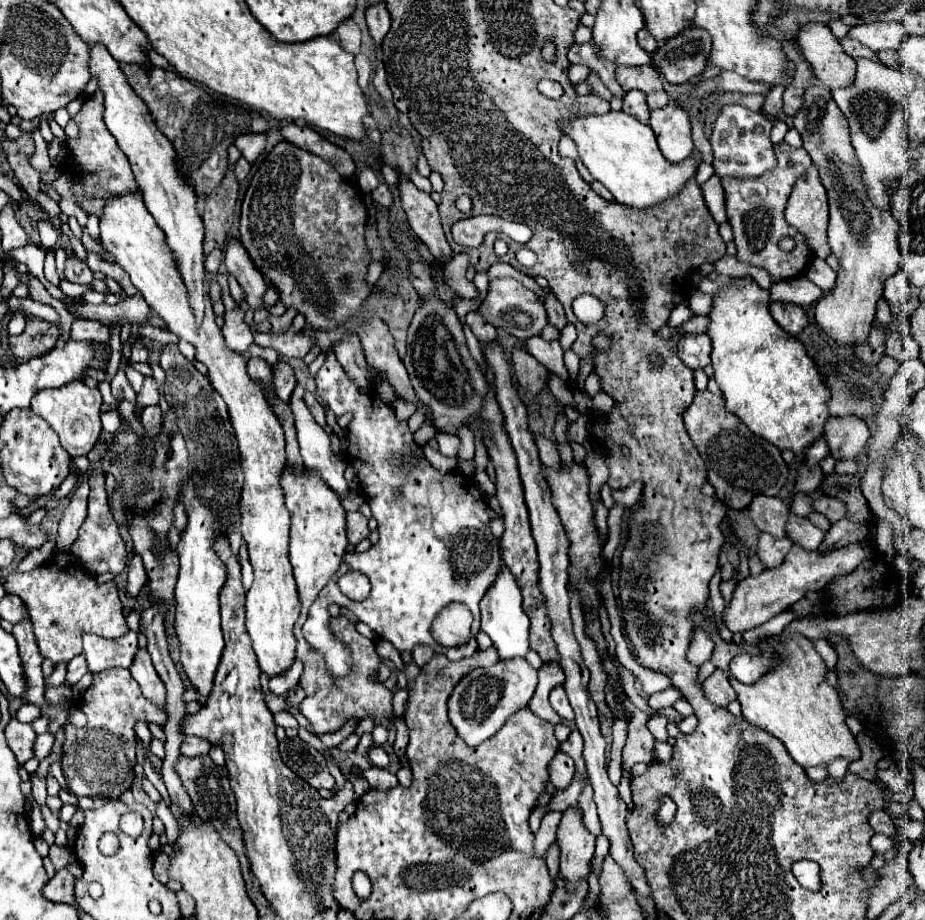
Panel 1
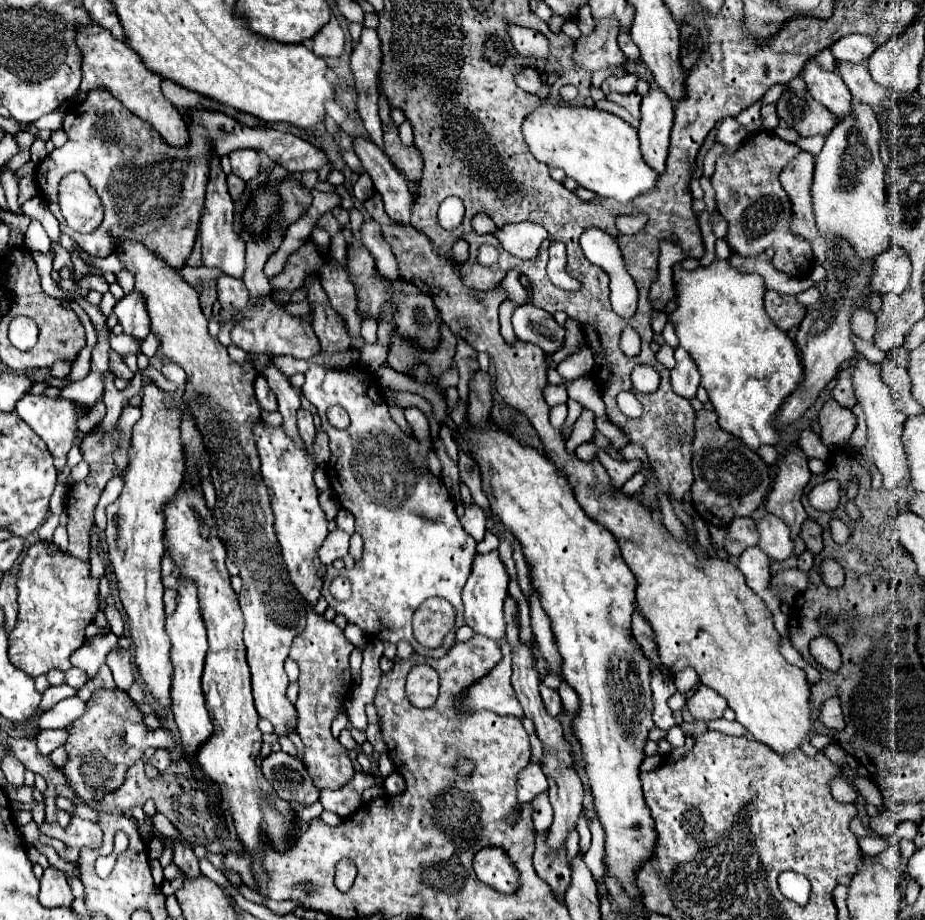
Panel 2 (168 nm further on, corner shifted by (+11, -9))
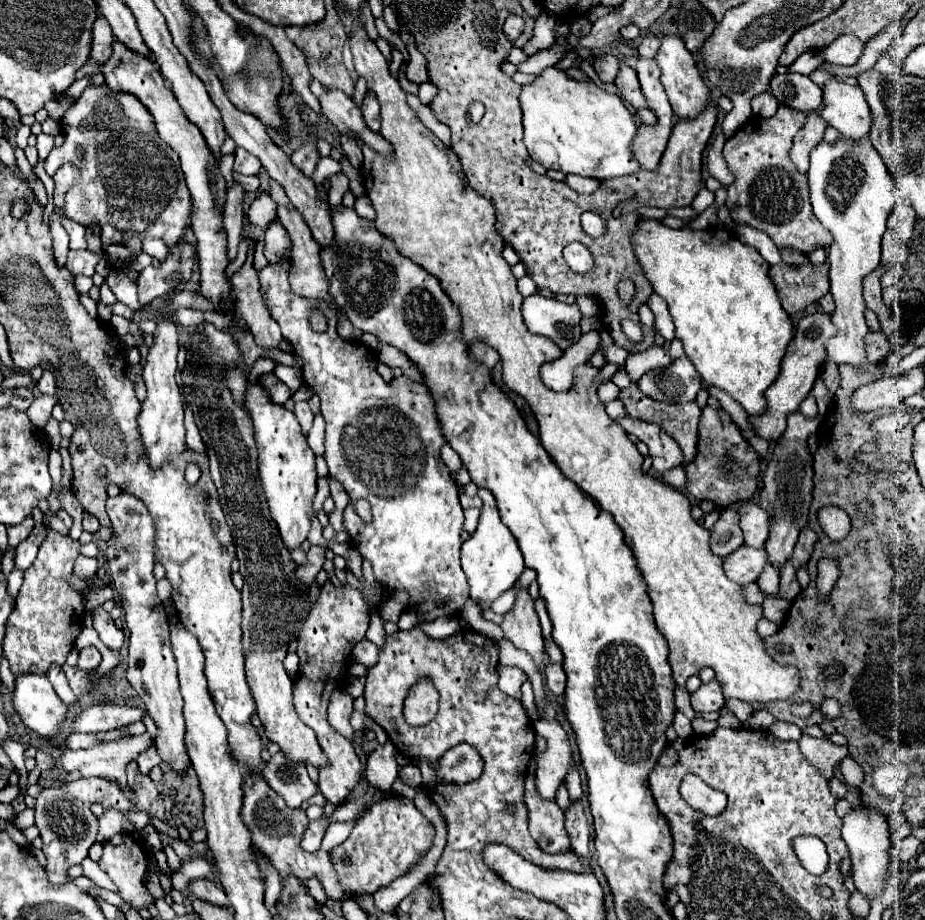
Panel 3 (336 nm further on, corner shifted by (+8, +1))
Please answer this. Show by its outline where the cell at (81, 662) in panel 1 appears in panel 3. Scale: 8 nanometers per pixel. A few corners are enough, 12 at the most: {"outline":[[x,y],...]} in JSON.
{"outline":[[94,646],[80,650],[78,666],[94,670],[100,666],[100,652]]}

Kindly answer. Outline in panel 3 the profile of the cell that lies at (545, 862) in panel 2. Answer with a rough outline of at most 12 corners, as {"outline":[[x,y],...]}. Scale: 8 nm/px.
{"outline":[[528,774],[524,804],[528,828],[544,852],[570,848],[564,812],[544,800]]}

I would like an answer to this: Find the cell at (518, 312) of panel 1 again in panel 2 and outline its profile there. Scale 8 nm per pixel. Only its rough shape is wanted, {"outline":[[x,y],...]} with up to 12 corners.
{"outline":[[533,304],[513,312],[515,336],[557,352],[565,330]]}

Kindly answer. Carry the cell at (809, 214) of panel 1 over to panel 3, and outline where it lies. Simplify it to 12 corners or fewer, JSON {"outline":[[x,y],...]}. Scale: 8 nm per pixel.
{"outline":[[810,112],[794,136],[790,158],[808,172],[810,150],[822,142],[828,124]]}

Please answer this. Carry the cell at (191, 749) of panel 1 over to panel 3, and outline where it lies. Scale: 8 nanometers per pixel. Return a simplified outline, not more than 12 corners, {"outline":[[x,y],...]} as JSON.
{"outline":[[150,746],[138,756],[138,768],[142,774],[150,774],[162,760],[156,748]]}

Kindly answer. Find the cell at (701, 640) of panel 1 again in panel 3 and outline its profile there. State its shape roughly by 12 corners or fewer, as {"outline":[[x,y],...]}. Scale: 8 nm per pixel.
{"outline":[[676,688],[676,708],[690,720],[696,718],[688,692]]}

